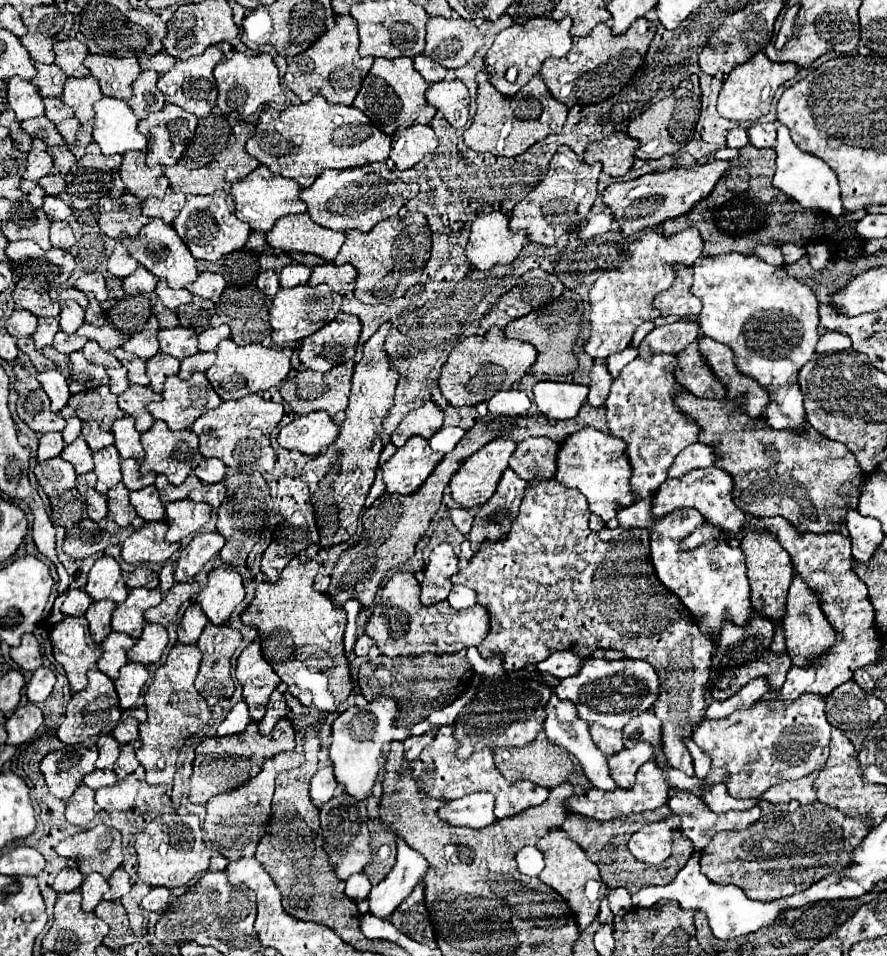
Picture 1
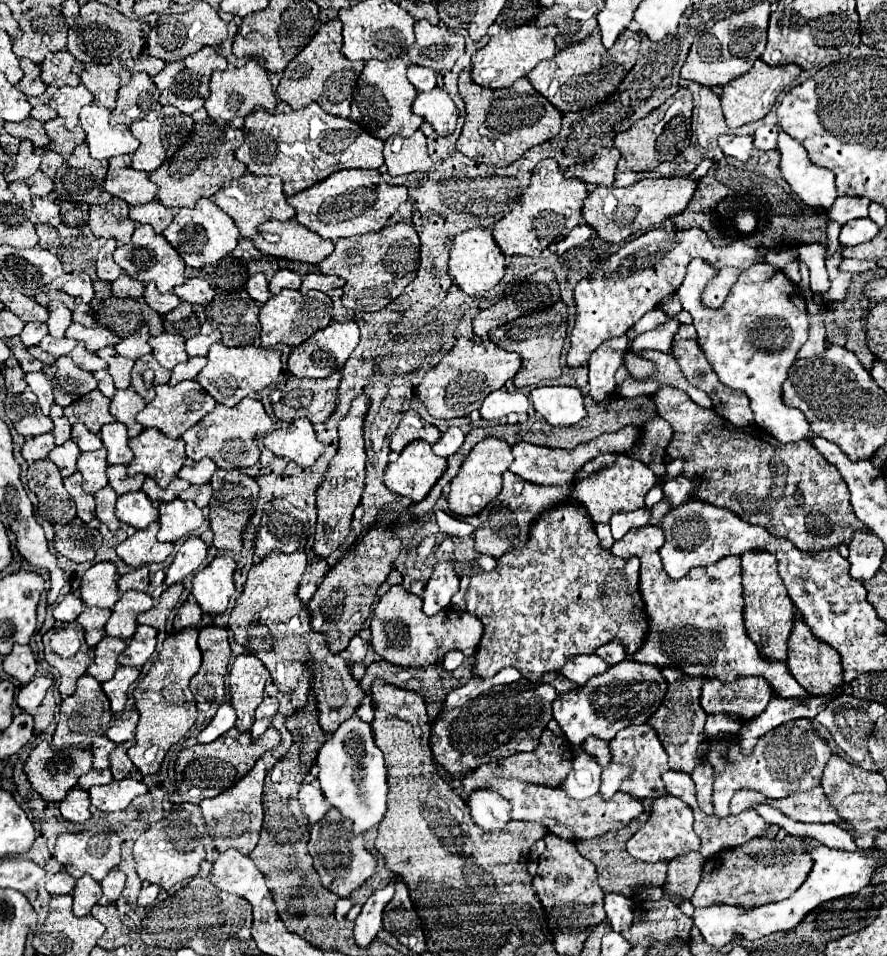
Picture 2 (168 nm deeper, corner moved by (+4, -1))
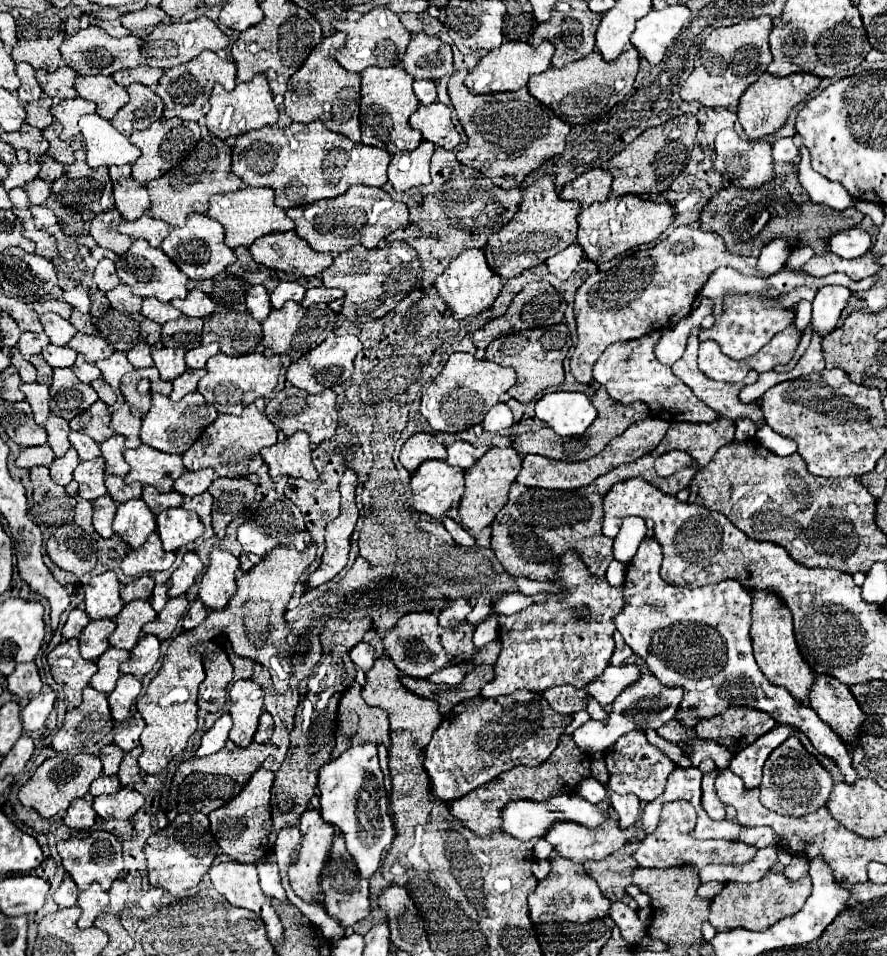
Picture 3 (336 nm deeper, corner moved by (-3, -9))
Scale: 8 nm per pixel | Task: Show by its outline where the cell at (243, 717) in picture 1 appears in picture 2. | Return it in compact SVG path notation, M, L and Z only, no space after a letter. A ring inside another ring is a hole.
M223 702L221 708L217 710L217 714L213 716L211 724L199 734L199 742L209 744L209 742L217 740L219 736L223 736L223 734L229 732L231 728L235 728L235 718L237 718L235 708L229 706L229 702Z

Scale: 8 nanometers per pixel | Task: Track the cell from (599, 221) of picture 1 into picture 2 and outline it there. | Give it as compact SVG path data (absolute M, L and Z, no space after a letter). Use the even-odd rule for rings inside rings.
M587 224L575 226L575 228L567 234L567 238L563 238L563 240L557 244L557 252L563 254L565 250L569 250L569 248L573 248L573 246L579 246L581 242L589 240L593 234L595 234L595 230L591 230L591 226L587 226Z

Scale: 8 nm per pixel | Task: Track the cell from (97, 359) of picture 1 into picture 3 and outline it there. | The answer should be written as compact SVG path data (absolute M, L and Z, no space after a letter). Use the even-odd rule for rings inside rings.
M78 354L76 362L74 362L74 366L72 366L72 372L76 374L76 378L78 378L80 382L86 382L86 384L90 384L92 380L96 380L96 378L102 376L102 372L100 372L94 364L88 364L88 362L82 358L82 354Z

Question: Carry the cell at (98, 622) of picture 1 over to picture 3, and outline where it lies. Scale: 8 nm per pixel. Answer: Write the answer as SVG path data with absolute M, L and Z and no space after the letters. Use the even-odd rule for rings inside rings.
M92 620L80 634L80 656L96 660L108 648L108 634L114 630L112 620Z

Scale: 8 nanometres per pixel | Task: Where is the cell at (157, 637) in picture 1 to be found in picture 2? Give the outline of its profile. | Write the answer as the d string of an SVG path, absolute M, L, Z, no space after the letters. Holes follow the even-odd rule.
M137 626L131 640L127 640L125 652L119 656L119 664L141 668L155 652L157 630L153 626Z

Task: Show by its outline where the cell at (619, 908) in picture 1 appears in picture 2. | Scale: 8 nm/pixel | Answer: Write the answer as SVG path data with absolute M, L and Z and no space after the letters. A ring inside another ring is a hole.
M605 894L605 912L615 932L623 932L633 922L633 900L623 894Z

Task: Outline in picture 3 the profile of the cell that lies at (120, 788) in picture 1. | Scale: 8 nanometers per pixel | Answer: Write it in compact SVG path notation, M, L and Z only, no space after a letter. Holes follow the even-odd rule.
M122 788L116 794L94 798L94 810L104 820L128 820L144 806L144 796L136 790Z

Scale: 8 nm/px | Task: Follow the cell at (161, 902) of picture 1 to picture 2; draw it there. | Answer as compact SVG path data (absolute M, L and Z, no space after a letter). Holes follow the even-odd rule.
M145 884L141 888L141 894L139 894L139 906L153 906L157 896L159 896L161 888L155 886L155 884Z

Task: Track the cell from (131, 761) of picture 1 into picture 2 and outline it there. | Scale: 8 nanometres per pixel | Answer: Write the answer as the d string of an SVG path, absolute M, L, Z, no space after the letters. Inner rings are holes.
M133 740L119 744L119 746L111 752L111 758L109 758L109 760L111 760L111 774L113 774L115 780L127 778L129 772L131 772L131 768L133 768L133 762L131 762L129 756L127 756L127 750L129 750L131 746L133 746Z

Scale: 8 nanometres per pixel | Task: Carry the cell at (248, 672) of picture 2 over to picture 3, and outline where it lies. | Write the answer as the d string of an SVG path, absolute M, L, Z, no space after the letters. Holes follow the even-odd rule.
M238 680L230 688L232 704L228 704L228 714L234 724L228 738L240 748L246 748L252 742L252 736L258 728L262 696L264 692L254 680Z

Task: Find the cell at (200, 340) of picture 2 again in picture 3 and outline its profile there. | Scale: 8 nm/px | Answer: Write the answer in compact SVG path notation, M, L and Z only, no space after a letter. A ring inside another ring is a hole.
M210 344L210 346L198 346L198 348L192 348L186 352L186 366L188 368L204 368L206 366L206 360L214 354L218 354L220 348L218 344Z

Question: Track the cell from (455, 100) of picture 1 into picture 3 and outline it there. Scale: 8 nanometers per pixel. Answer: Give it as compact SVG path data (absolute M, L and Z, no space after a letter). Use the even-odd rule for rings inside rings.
M434 102L428 106L420 106L408 122L414 130L420 130L424 140L444 150L454 150L460 142L460 134L454 130L454 124L450 120L450 108L446 104Z

